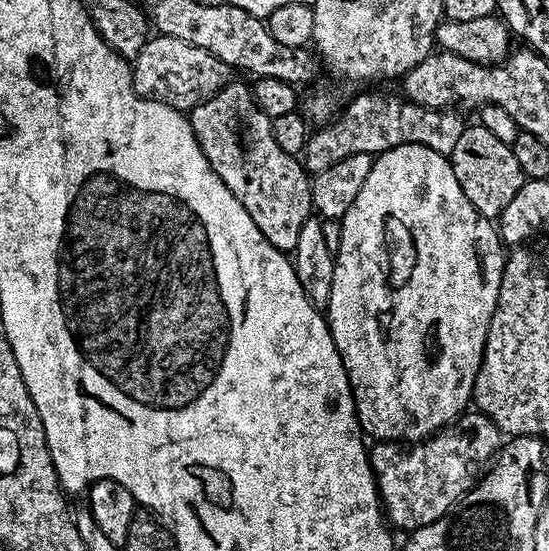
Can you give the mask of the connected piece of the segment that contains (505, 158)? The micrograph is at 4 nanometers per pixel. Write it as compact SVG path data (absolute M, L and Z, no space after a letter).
M478 124L464 125L457 145L449 155L453 176L457 176L457 184L461 184L461 192L469 196L469 204L477 208L477 212L485 218L498 219L500 214L509 208L513 196L521 192L525 181L521 172L521 164L517 164L517 156L513 156L508 143L497 140L489 128Z

